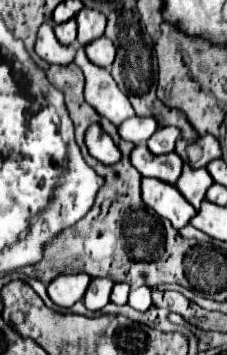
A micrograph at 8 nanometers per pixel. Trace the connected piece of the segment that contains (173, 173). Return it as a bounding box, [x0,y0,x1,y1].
[131,144,183,184]

